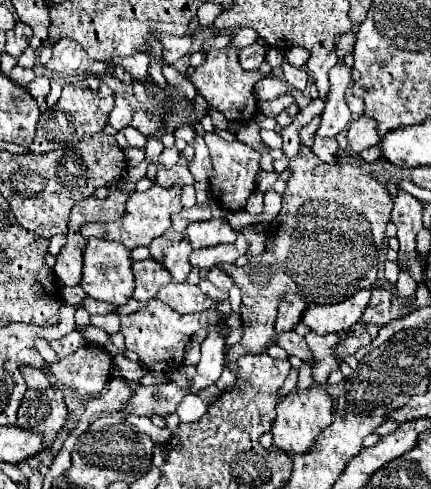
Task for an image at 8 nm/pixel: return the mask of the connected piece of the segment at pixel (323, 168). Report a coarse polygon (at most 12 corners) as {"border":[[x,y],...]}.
{"border":[[289,158],[265,252],[217,266],[243,338],[271,346],[283,292],[335,304],[373,288],[393,200],[365,168]]}

